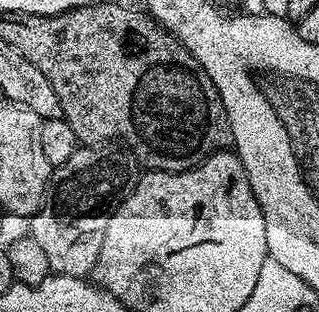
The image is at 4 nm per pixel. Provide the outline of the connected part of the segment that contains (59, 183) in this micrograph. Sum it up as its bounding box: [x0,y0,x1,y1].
[29,145,136,279]

